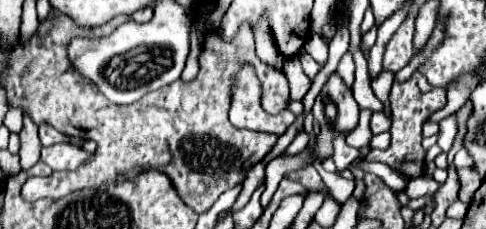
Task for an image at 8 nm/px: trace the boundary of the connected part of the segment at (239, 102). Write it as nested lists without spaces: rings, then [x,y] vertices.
[[[244,62],[242,68],[234,74],[230,122],[236,128],[274,132],[282,136],[286,128],[296,120],[296,116],[290,110],[284,110],[278,116],[270,116],[260,106],[260,94],[262,94],[262,86],[260,86],[260,80],[256,78],[256,68]]]

